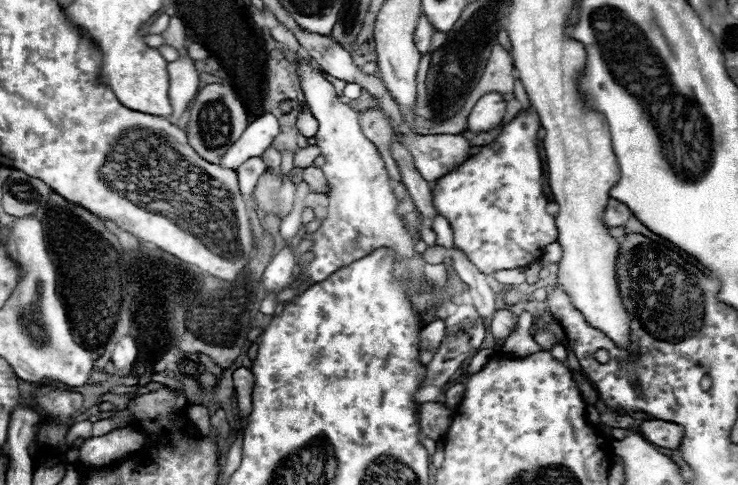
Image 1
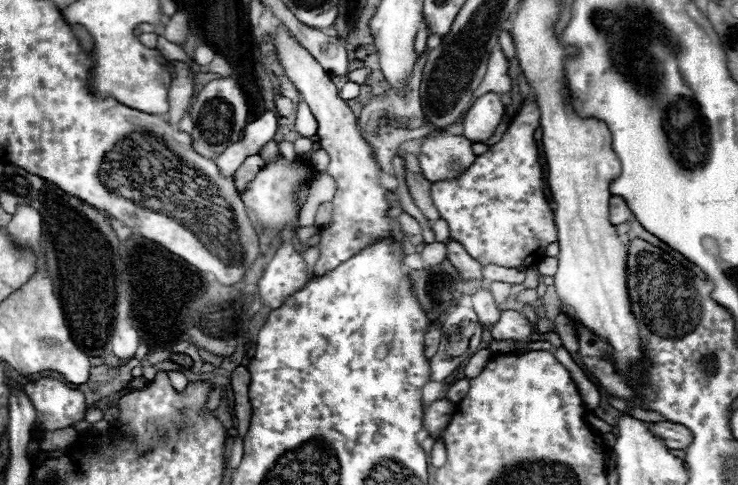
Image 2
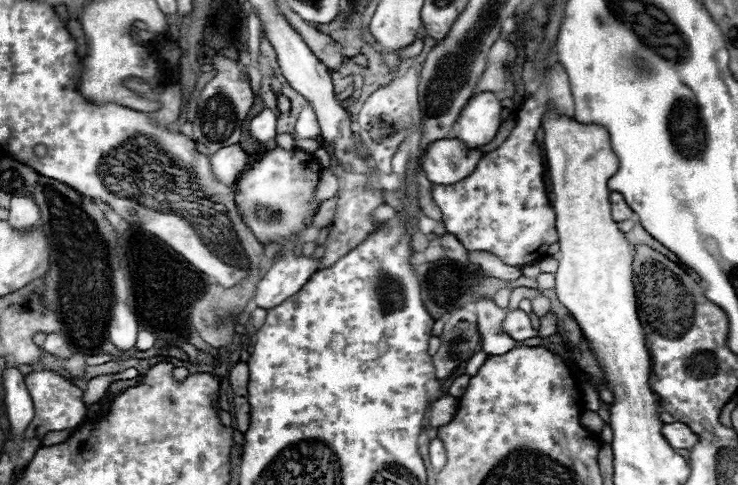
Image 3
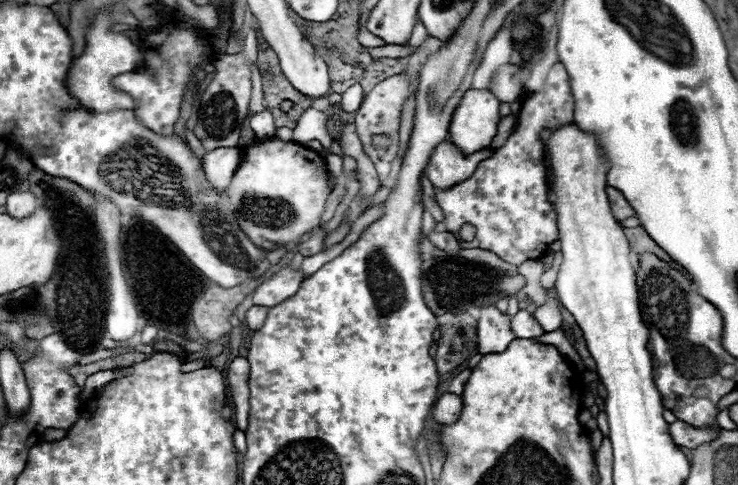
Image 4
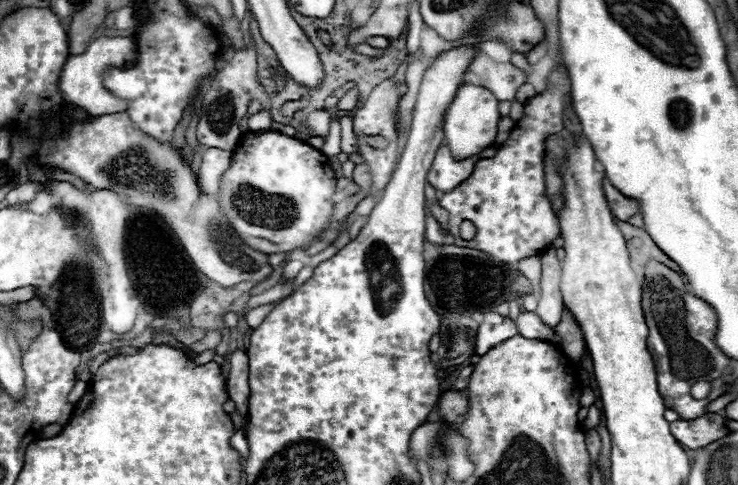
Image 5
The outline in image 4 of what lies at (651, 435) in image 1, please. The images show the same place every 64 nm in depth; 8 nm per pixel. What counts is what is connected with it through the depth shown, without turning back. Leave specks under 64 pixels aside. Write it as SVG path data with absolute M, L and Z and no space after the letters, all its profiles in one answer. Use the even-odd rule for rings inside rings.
M676 420L668 426L668 432L674 440L676 446L684 446L684 448L698 448L700 444L712 442L714 438L718 438L718 430L710 428L710 426L702 426L702 428L694 428L682 420Z

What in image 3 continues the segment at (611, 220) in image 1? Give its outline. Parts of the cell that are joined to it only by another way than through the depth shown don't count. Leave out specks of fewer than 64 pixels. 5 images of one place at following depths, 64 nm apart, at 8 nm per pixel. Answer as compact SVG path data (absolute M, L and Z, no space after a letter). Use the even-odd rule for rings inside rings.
M610 192L610 204L612 204L612 218L614 218L614 222L636 218L636 214L624 202L624 196L620 192Z

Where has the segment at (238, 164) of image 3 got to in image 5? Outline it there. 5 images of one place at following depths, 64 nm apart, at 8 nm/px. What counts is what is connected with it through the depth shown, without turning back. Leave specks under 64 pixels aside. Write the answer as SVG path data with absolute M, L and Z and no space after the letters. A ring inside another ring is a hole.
M206 148L202 154L200 170L198 170L198 186L204 194L216 194L218 182L222 174L232 164L232 152L218 150L218 148Z

